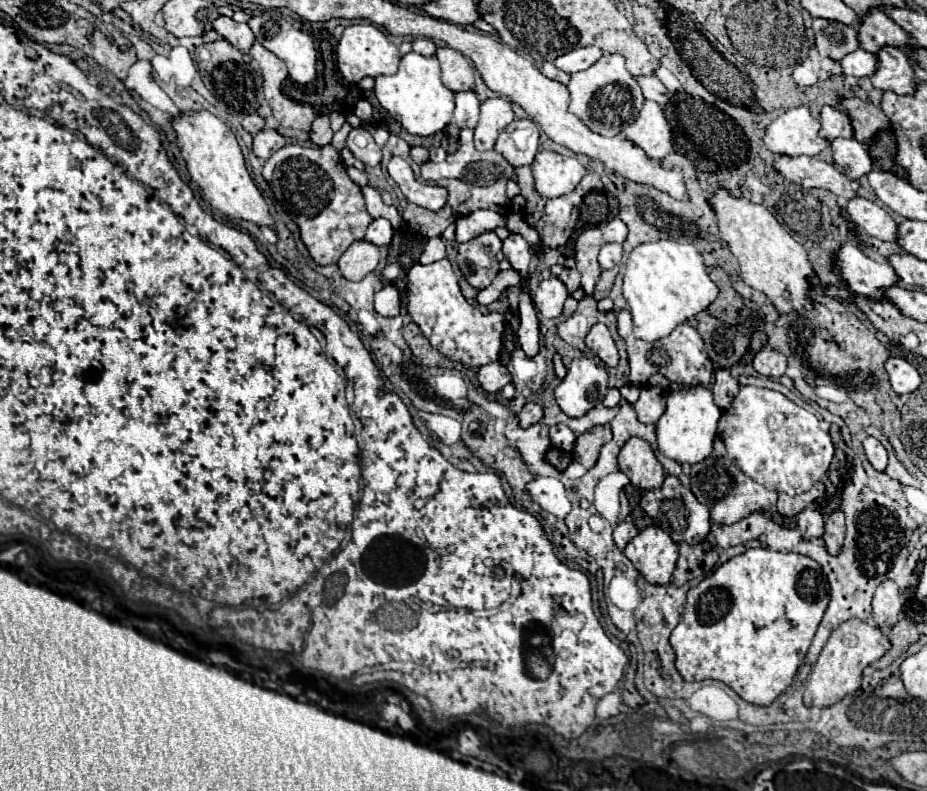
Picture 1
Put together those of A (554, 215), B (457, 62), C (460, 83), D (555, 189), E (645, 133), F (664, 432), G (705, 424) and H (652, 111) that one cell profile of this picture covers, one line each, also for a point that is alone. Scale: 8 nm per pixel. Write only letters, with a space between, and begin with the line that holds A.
A
B C
D
E H
F G

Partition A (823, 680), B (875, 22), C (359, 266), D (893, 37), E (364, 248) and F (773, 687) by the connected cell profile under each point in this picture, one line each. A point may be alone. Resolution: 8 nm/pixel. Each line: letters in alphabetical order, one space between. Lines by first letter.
A
B D
C E
F

